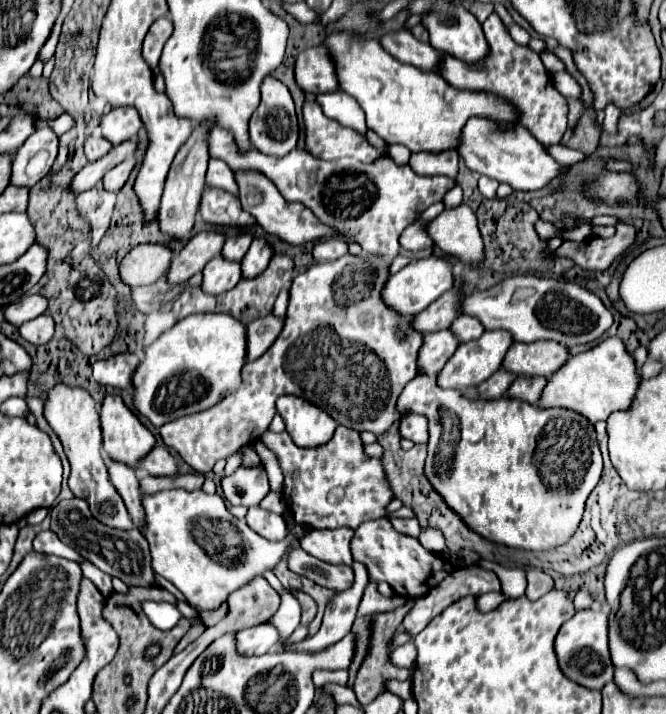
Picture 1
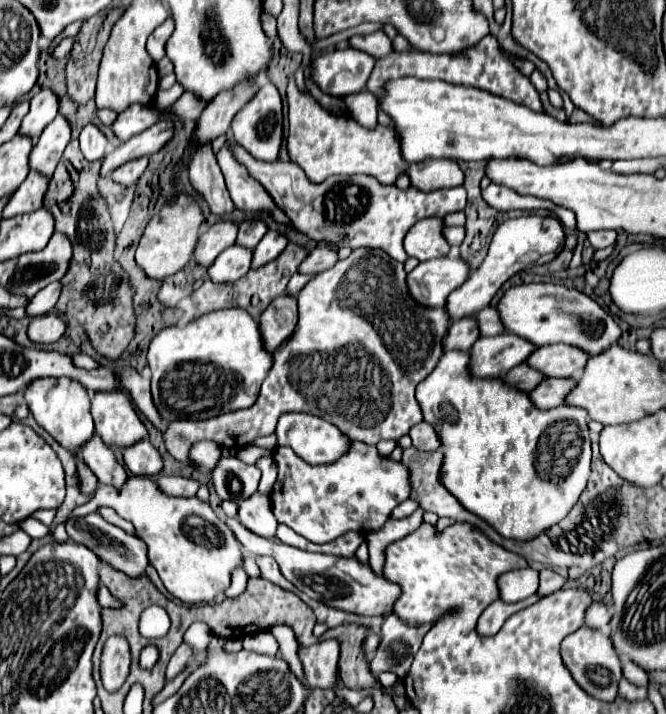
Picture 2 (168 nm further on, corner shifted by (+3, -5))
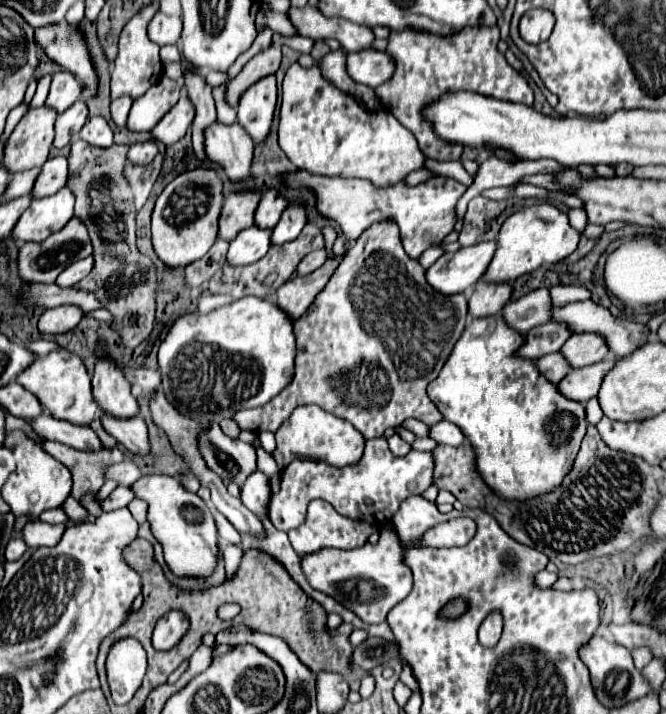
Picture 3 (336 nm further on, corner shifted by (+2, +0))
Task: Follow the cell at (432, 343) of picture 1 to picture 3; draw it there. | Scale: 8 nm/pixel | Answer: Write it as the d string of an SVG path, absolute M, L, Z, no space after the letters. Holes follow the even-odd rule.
M478 282L470 300L468 308L474 318L484 318L484 316L496 316L512 298L514 288L506 282Z

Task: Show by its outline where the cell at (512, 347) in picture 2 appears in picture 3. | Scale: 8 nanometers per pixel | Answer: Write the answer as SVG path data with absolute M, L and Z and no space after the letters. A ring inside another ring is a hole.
M554 320L546 322L538 328L532 328L526 334L526 344L518 350L518 356L538 360L546 354L558 352L570 336L572 336L572 332L566 328L566 324L558 324Z

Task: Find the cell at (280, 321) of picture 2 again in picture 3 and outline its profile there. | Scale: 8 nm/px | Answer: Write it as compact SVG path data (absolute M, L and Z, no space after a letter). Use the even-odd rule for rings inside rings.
M330 256L318 270L314 270L308 276L296 276L288 280L282 288L278 288L276 304L290 314L290 318L300 318L308 306L316 300L318 292L328 284L330 276L334 274L334 268L342 262L342 256Z

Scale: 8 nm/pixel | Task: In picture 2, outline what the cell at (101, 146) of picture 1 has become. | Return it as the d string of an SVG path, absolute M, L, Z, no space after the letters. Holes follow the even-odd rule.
M87 125L81 131L79 141L81 141L81 153L83 153L83 157L87 161L97 161L97 159L101 159L105 155L107 139L95 125Z

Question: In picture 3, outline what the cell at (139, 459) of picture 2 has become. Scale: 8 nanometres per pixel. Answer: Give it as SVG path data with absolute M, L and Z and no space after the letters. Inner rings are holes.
M102 414L102 426L110 436L114 436L122 446L126 446L134 454L148 452L148 432L142 416L132 418L116 418L110 414Z

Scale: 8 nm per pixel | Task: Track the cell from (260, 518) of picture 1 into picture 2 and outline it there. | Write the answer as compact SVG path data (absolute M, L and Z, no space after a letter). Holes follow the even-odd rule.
M255 493L247 501L243 501L239 505L237 519L241 521L241 525L245 525L245 529L249 529L251 533L255 533L259 537L265 537L265 539L275 537L277 519L271 511L271 503L269 503L267 495Z

